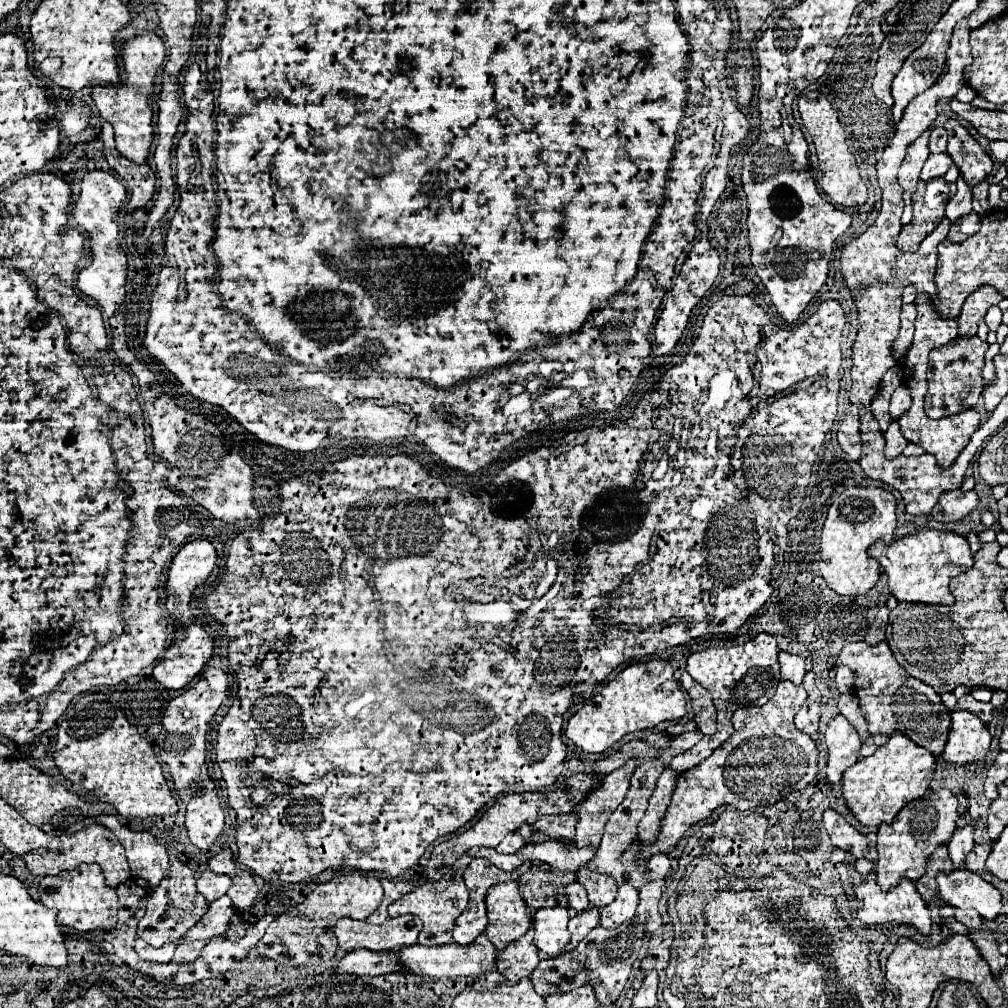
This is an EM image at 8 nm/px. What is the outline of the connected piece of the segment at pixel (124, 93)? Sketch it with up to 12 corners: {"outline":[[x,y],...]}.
{"outline":[[157,34],[123,46],[125,82],[91,96],[119,154],[147,164],[151,96],[165,60]]}

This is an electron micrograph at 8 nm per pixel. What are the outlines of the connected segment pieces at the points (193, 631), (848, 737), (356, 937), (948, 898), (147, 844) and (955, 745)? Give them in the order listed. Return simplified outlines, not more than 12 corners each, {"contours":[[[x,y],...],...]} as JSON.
{"contours":[[[203,625],[175,628],[153,668],[167,690],[185,688],[213,656]],[[845,716],[825,730],[827,778],[841,784],[845,768],[859,760],[859,734]],[[411,914],[379,926],[341,918],[335,936],[345,952],[415,944],[421,920]],[[975,872],[939,874],[939,896],[975,908],[983,920],[1001,914],[1001,892]],[[99,816],[123,844],[135,884],[147,892],[169,876],[169,854],[153,834]],[[951,712],[943,758],[987,760],[991,734],[971,712]]]}

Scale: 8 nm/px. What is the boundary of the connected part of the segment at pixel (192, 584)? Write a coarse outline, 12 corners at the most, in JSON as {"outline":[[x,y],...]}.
{"outline":[[209,540],[187,542],[173,556],[167,594],[187,594],[222,577]]}

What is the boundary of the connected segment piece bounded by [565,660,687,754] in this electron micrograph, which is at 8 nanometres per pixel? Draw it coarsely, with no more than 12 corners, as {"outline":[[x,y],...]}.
{"outline":[[637,662],[569,718],[603,754],[629,732],[687,714],[669,662]]}

